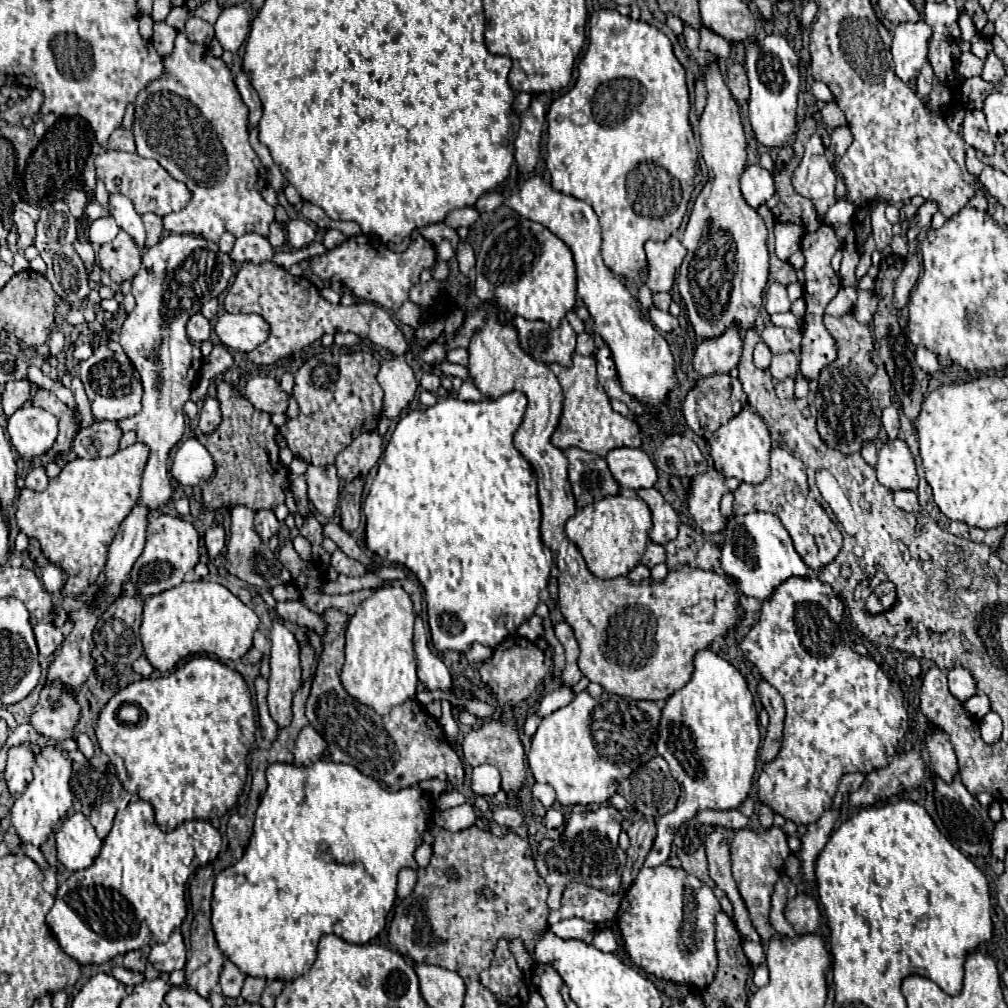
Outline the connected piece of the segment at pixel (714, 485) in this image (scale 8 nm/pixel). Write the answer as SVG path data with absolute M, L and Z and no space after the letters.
M710 469L704 475L696 475L692 479L688 509L698 527L704 533L718 533L724 529L724 517L720 513L720 499L724 493L734 493L738 489L738 479L722 477L716 469Z

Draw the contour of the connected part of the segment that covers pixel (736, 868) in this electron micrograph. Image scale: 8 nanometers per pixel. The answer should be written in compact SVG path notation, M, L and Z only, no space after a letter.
M768 827L762 833L756 833L752 829L740 829L740 831L736 831L736 835L730 843L730 851L732 851L732 875L738 885L740 895L744 899L744 905L750 913L752 925L758 931L758 935L762 937L762 941L768 941L776 933L768 921L770 897L774 891L774 883L778 881L778 877L782 873L784 859L790 855L786 833L782 831L782 827Z

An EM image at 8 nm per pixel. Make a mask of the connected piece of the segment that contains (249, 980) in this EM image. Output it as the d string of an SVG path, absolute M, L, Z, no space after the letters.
M246 977L244 987L242 987L242 999L248 1003L260 1003L260 995L264 989L266 981L258 979L258 977Z

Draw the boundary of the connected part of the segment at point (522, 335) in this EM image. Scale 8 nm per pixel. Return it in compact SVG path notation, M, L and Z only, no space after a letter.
M514 317L514 327L518 329L520 345L532 353L542 363L570 365L576 347L576 333L566 319L560 321L558 329L552 329L544 321L526 321L524 317Z

